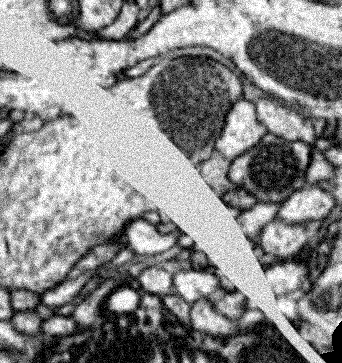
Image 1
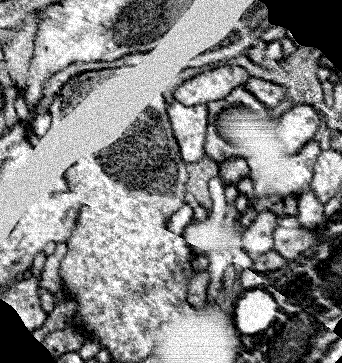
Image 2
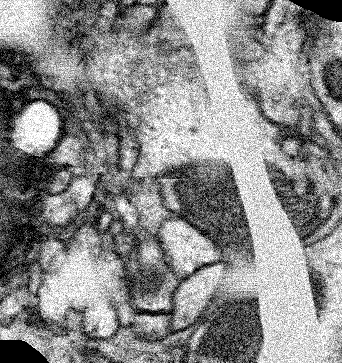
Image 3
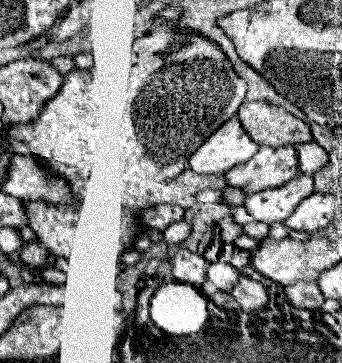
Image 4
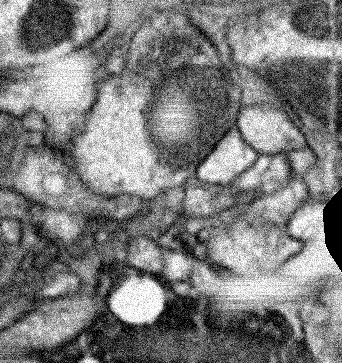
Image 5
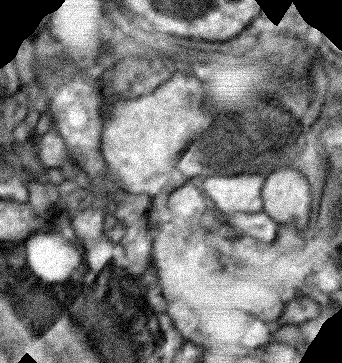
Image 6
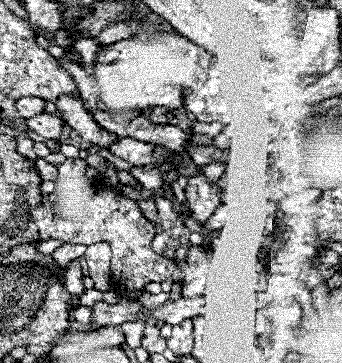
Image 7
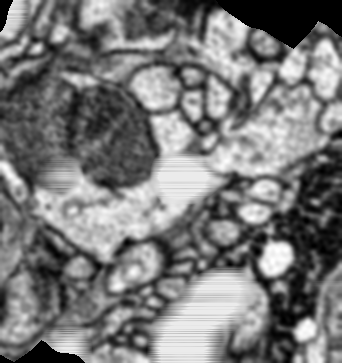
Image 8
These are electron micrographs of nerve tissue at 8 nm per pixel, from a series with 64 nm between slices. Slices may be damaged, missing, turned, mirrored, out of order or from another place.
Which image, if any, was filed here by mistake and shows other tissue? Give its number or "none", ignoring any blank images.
7

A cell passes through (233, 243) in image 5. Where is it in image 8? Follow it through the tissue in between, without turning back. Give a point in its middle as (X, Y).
(284, 129)

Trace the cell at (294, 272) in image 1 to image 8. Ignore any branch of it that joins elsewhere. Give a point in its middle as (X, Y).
(326, 71)

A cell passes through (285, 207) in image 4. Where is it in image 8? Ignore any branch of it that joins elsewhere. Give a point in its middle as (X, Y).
(221, 96)

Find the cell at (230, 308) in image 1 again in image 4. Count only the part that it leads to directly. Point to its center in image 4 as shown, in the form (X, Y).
(303, 295)

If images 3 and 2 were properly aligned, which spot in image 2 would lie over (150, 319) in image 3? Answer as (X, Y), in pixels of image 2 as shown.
(259, 91)

